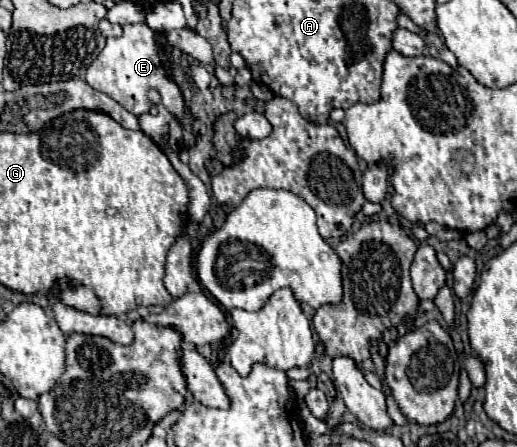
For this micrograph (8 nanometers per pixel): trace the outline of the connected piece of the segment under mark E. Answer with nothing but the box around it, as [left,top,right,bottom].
[87,24,187,120]

